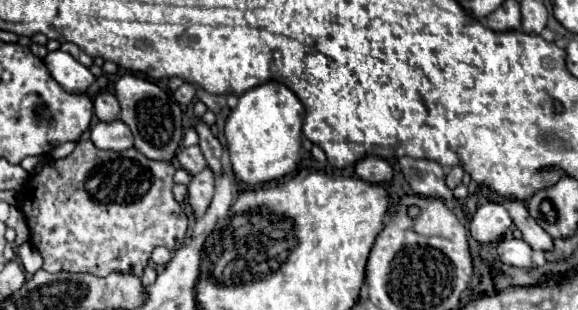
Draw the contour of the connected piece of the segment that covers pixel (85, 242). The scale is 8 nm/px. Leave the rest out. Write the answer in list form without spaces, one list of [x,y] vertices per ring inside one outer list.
[[[90,140],[76,142],[70,156],[44,164],[16,196],[28,222],[32,244],[44,258],[42,268],[46,272],[88,272],[94,276],[108,276],[110,272],[142,276],[152,250],[156,246],[180,248],[188,230],[188,218],[172,196],[174,172],[172,164],[148,160],[136,148],[124,152],[100,150]]]

